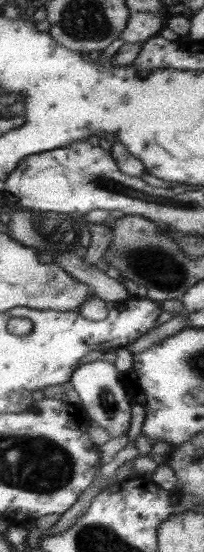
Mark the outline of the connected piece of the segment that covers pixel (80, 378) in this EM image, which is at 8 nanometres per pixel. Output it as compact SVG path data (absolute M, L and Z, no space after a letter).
M96 355L83 362L73 373L71 383L79 393L80 406L100 427L103 427L112 438L123 436L131 426L131 403L134 396L128 392L128 385L113 365L110 356Z

